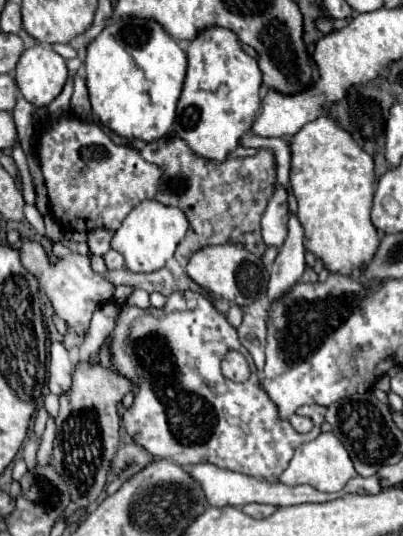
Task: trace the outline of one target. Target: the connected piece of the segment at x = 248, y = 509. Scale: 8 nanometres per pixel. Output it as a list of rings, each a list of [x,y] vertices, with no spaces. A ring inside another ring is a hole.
[[[250,503],[242,509],[246,515],[254,517],[254,519],[264,519],[264,517],[270,517],[274,513],[274,507],[272,505],[258,505],[258,503]]]

